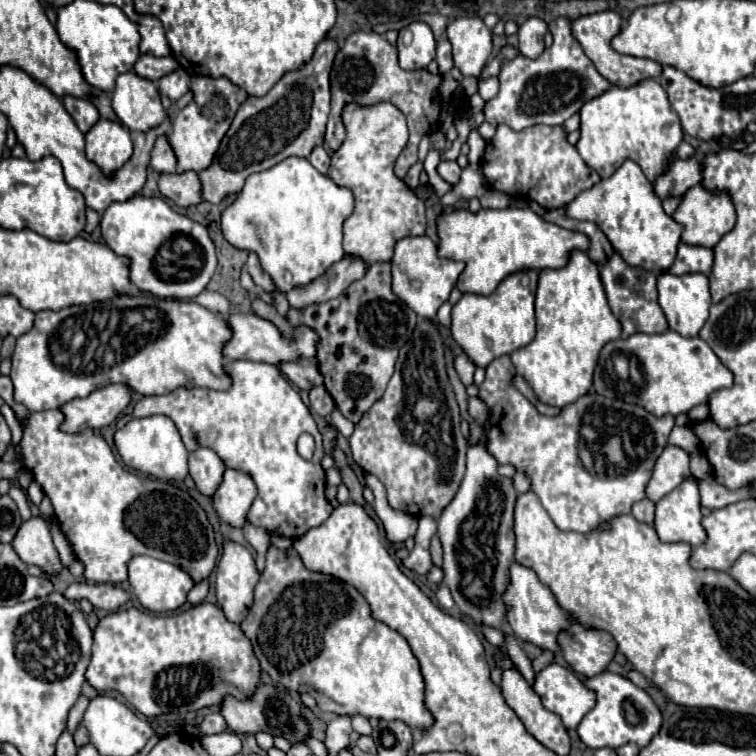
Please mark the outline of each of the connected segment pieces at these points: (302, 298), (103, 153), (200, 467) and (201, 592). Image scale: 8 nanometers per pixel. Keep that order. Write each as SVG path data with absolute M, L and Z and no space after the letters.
M348 254L340 262L336 262L332 270L326 270L326 274L316 278L316 282L304 286L304 290L290 290L286 294L288 302L292 308L306 308L308 304L332 300L340 296L354 280L364 278L366 272L368 272L368 264L360 256Z
M100 118L86 134L86 158L94 162L106 178L112 178L134 152L130 132L118 124Z
M198 448L190 452L188 466L190 466L190 476L196 482L196 488L204 496L212 496L216 486L220 484L220 474L226 468L220 456L212 448Z
M202 580L202 582L198 582L192 590L190 590L190 594L188 594L188 602L190 604L200 604L204 598L206 598L206 594L208 594L208 588L210 588L210 584L208 584L208 580Z

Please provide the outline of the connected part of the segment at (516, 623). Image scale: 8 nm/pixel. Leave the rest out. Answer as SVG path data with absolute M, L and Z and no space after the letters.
M518 562L510 564L510 582L504 590L504 602L508 606L508 624L512 628L512 632L516 634L516 638L524 640L524 642L532 642L544 650L554 650L560 652L558 644L556 644L556 636L562 628L568 628L568 620L566 620L566 612L560 608L560 604L556 602L554 594L548 590L548 586L544 586L538 578L536 572L532 568L526 568Z

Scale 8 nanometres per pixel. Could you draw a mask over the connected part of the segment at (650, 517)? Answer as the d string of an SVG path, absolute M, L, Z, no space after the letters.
M644 498L632 506L632 516L644 524L652 524L654 522L654 510L656 510L656 504L652 500Z

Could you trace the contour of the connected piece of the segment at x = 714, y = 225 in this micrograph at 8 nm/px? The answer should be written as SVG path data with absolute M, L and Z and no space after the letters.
M698 184L698 186L692 186L692 190L688 190L682 196L682 202L678 210L674 212L674 218L676 222L684 226L684 234L682 234L684 244L698 244L698 246L712 248L716 246L716 242L720 242L724 234L728 234L734 228L736 210L734 210L734 204L728 192L712 192L704 188L702 184Z

